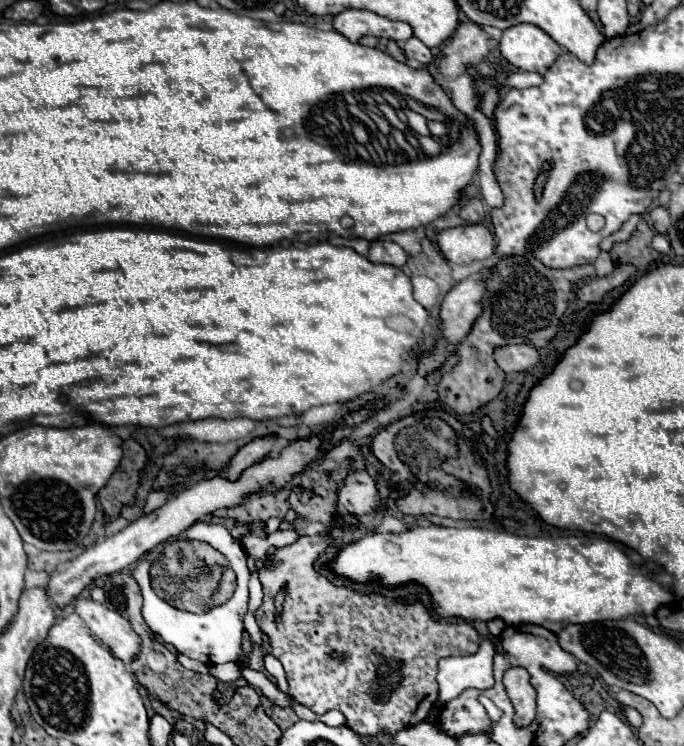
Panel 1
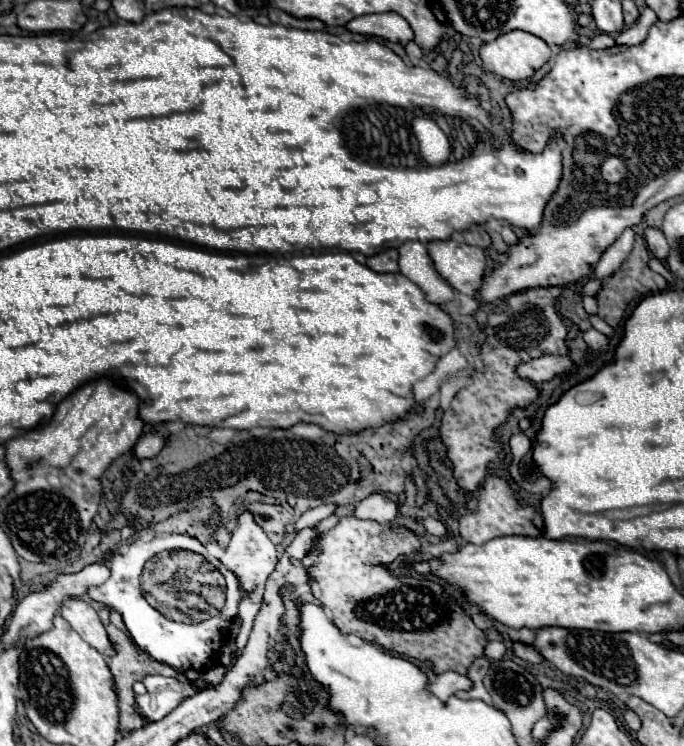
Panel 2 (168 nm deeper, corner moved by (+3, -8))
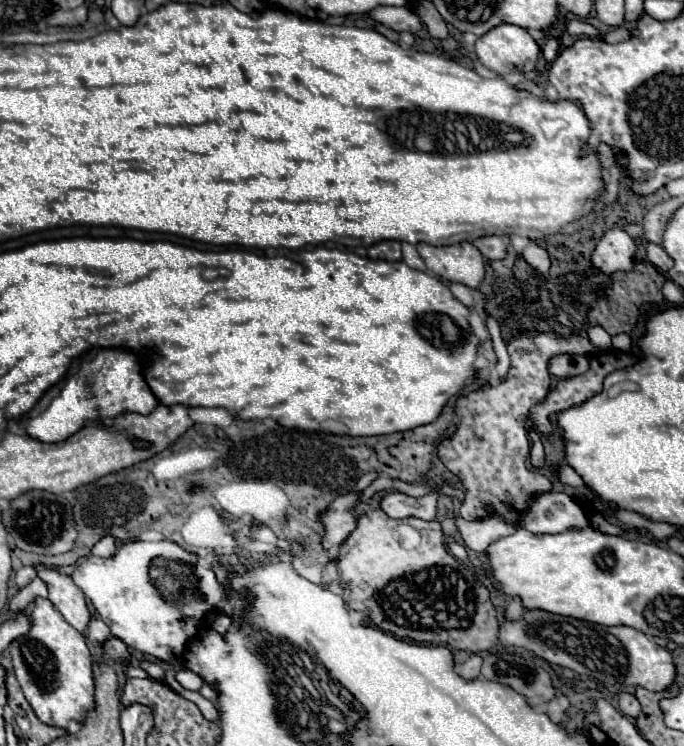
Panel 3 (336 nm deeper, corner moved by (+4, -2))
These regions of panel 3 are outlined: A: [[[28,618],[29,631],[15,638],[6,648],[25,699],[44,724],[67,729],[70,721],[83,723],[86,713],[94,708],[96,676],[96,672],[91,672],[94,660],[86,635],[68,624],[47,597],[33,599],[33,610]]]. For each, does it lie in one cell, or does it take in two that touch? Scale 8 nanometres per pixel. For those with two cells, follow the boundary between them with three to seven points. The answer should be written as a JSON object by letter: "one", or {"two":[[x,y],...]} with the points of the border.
{"A":"one"}

